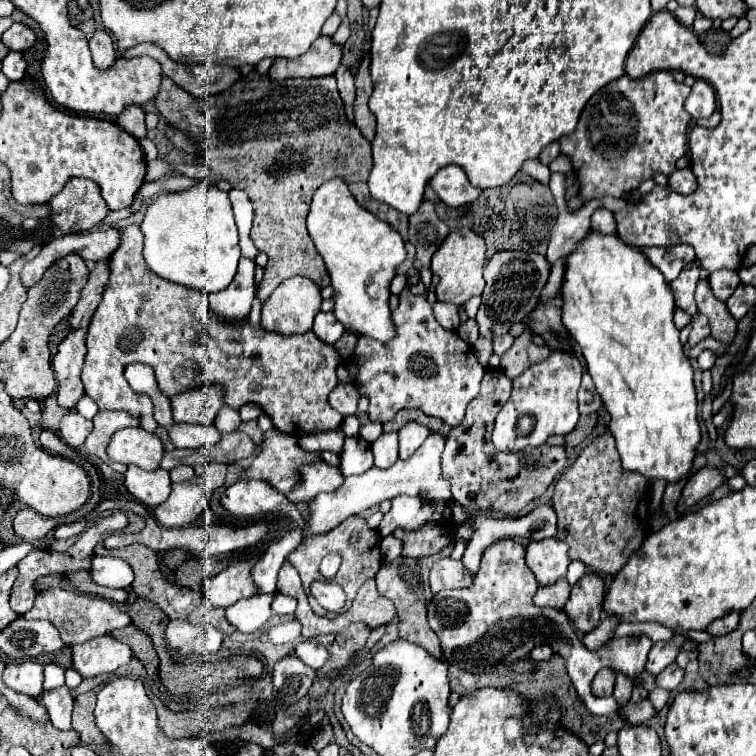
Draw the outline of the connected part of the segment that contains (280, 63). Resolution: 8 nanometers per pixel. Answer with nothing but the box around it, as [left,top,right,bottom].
[269,37,341,81]

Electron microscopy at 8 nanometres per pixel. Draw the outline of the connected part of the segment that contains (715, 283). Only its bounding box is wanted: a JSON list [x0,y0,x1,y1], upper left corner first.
[709,269,741,301]

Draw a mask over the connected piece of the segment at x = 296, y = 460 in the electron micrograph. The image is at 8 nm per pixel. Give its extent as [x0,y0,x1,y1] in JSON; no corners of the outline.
[239,429,317,495]

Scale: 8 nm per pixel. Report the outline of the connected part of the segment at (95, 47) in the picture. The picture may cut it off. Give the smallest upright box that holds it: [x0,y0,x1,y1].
[89,31,117,71]

